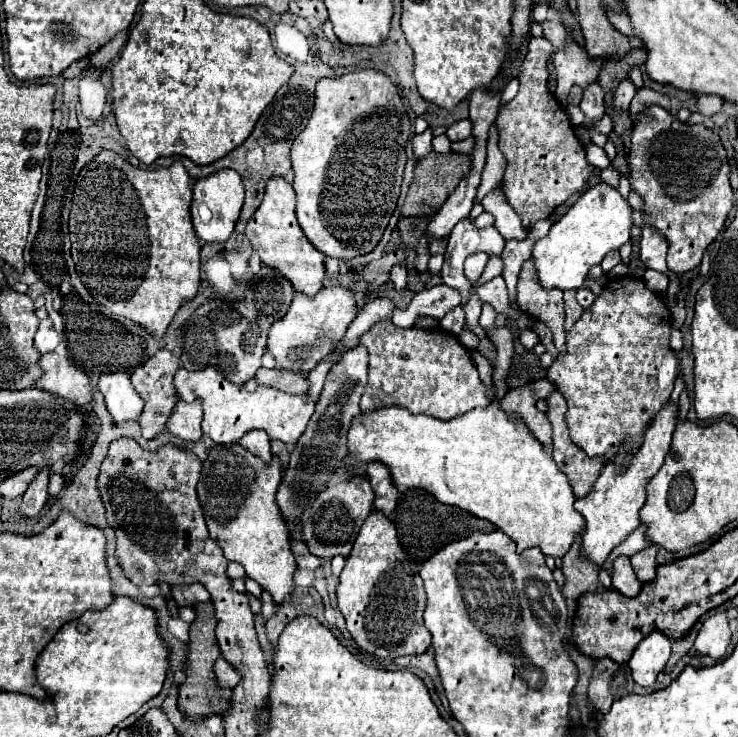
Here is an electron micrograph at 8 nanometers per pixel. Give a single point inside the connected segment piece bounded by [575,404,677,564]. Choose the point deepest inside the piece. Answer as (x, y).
(611, 509)

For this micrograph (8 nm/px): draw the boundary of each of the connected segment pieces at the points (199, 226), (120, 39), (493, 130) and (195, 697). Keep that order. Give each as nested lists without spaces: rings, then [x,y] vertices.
[[[221,170],[217,174],[197,180],[191,202],[191,218],[197,238],[203,242],[225,242],[239,220],[241,206],[243,206],[243,182],[239,174],[235,174],[235,170]]]
[[[129,29],[118,33],[113,40],[101,47],[90,57],[91,64],[96,68],[102,68],[111,62],[125,46],[129,37]]]
[[[495,124],[489,129],[489,138],[487,142],[487,159],[485,170],[483,170],[483,180],[477,192],[477,202],[485,198],[485,194],[489,194],[493,188],[497,188],[501,184],[501,176],[505,170],[505,158],[499,152],[498,148],[498,129]]]
[[[203,602],[197,604],[197,620],[191,624],[189,636],[189,656],[187,656],[187,668],[185,668],[185,682],[179,686],[179,708],[183,710],[185,718],[207,718],[213,714],[223,714],[227,712],[227,706],[231,706],[231,688],[223,688],[215,682],[215,672],[213,664],[221,656],[221,648],[215,638],[215,614],[213,614],[213,604]]]

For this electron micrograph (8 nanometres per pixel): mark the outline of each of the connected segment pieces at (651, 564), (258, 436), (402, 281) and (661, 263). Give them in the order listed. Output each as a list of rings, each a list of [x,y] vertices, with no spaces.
[[[649,546],[631,558],[633,570],[641,582],[653,582],[655,580],[655,568],[657,568],[655,556],[657,556],[657,546]]]
[[[251,430],[251,432],[247,432],[247,434],[239,440],[239,444],[241,444],[243,448],[247,448],[251,454],[259,456],[263,462],[271,462],[269,438],[267,438],[267,434],[263,434],[261,430]]]
[[[393,266],[391,280],[393,280],[393,284],[395,284],[397,290],[403,290],[407,286],[407,270],[401,268],[401,266]]]
[[[649,224],[643,226],[643,236],[641,236],[641,260],[647,268],[653,268],[657,272],[667,272],[667,264],[665,264],[665,256],[667,256],[667,240],[655,232]]]

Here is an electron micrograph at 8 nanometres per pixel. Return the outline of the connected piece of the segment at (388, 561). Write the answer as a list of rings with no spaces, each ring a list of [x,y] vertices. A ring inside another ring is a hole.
[[[373,510],[361,526],[351,556],[339,576],[337,598],[353,640],[377,658],[423,654],[431,646],[431,632],[423,624],[427,602],[419,564],[407,558],[393,522],[379,510]]]

